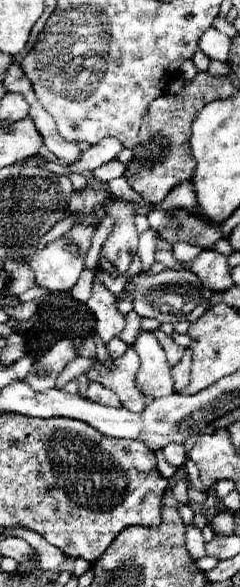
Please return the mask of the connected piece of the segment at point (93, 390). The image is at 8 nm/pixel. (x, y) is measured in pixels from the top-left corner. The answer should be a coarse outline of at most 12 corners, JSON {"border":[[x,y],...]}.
{"border":[[90,382],[86,396],[94,402],[120,408],[120,400],[98,382]]}

